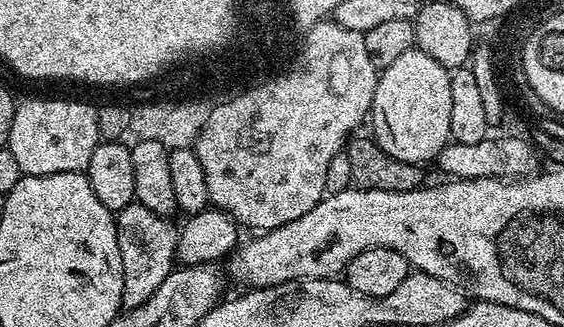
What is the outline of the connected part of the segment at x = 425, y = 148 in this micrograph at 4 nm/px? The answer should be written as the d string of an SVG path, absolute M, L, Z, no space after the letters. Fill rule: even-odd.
M422 49L403 51L395 63L380 70L371 110L372 140L388 157L421 165L432 162L450 144L451 73Z

